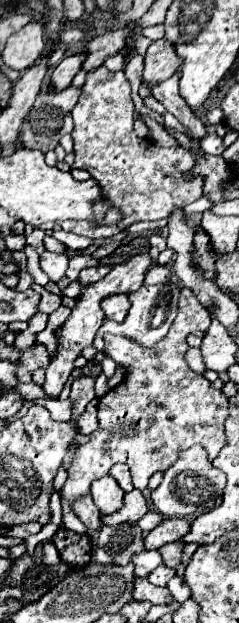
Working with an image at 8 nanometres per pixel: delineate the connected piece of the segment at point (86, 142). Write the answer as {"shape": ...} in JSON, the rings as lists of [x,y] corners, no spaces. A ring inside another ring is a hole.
{"shape":[[[100,67],[94,73],[88,73],[86,83],[82,87],[80,101],[72,109],[72,117],[74,117],[72,139],[74,139],[74,153],[76,153],[76,161],[74,161],[72,169],[86,169],[98,181],[100,191],[102,191],[102,199],[96,201],[96,205],[94,205],[96,221],[64,221],[64,223],[60,223],[62,229],[72,231],[76,235],[90,237],[90,239],[114,237],[116,233],[124,231],[126,227],[130,227],[138,221],[166,219],[174,211],[174,207],[190,205],[202,197],[204,177],[188,177],[188,173],[192,173],[192,169],[196,165],[196,159],[190,151],[186,151],[182,147],[170,147],[170,149],[162,147],[162,153],[158,153],[160,147],[156,147],[148,139],[140,139],[134,133],[134,103],[130,97],[130,83],[124,77],[124,71],[114,73],[114,71]],[[116,207],[124,213],[124,217],[116,225],[104,225],[102,223],[104,213],[108,209],[116,209]]]}

